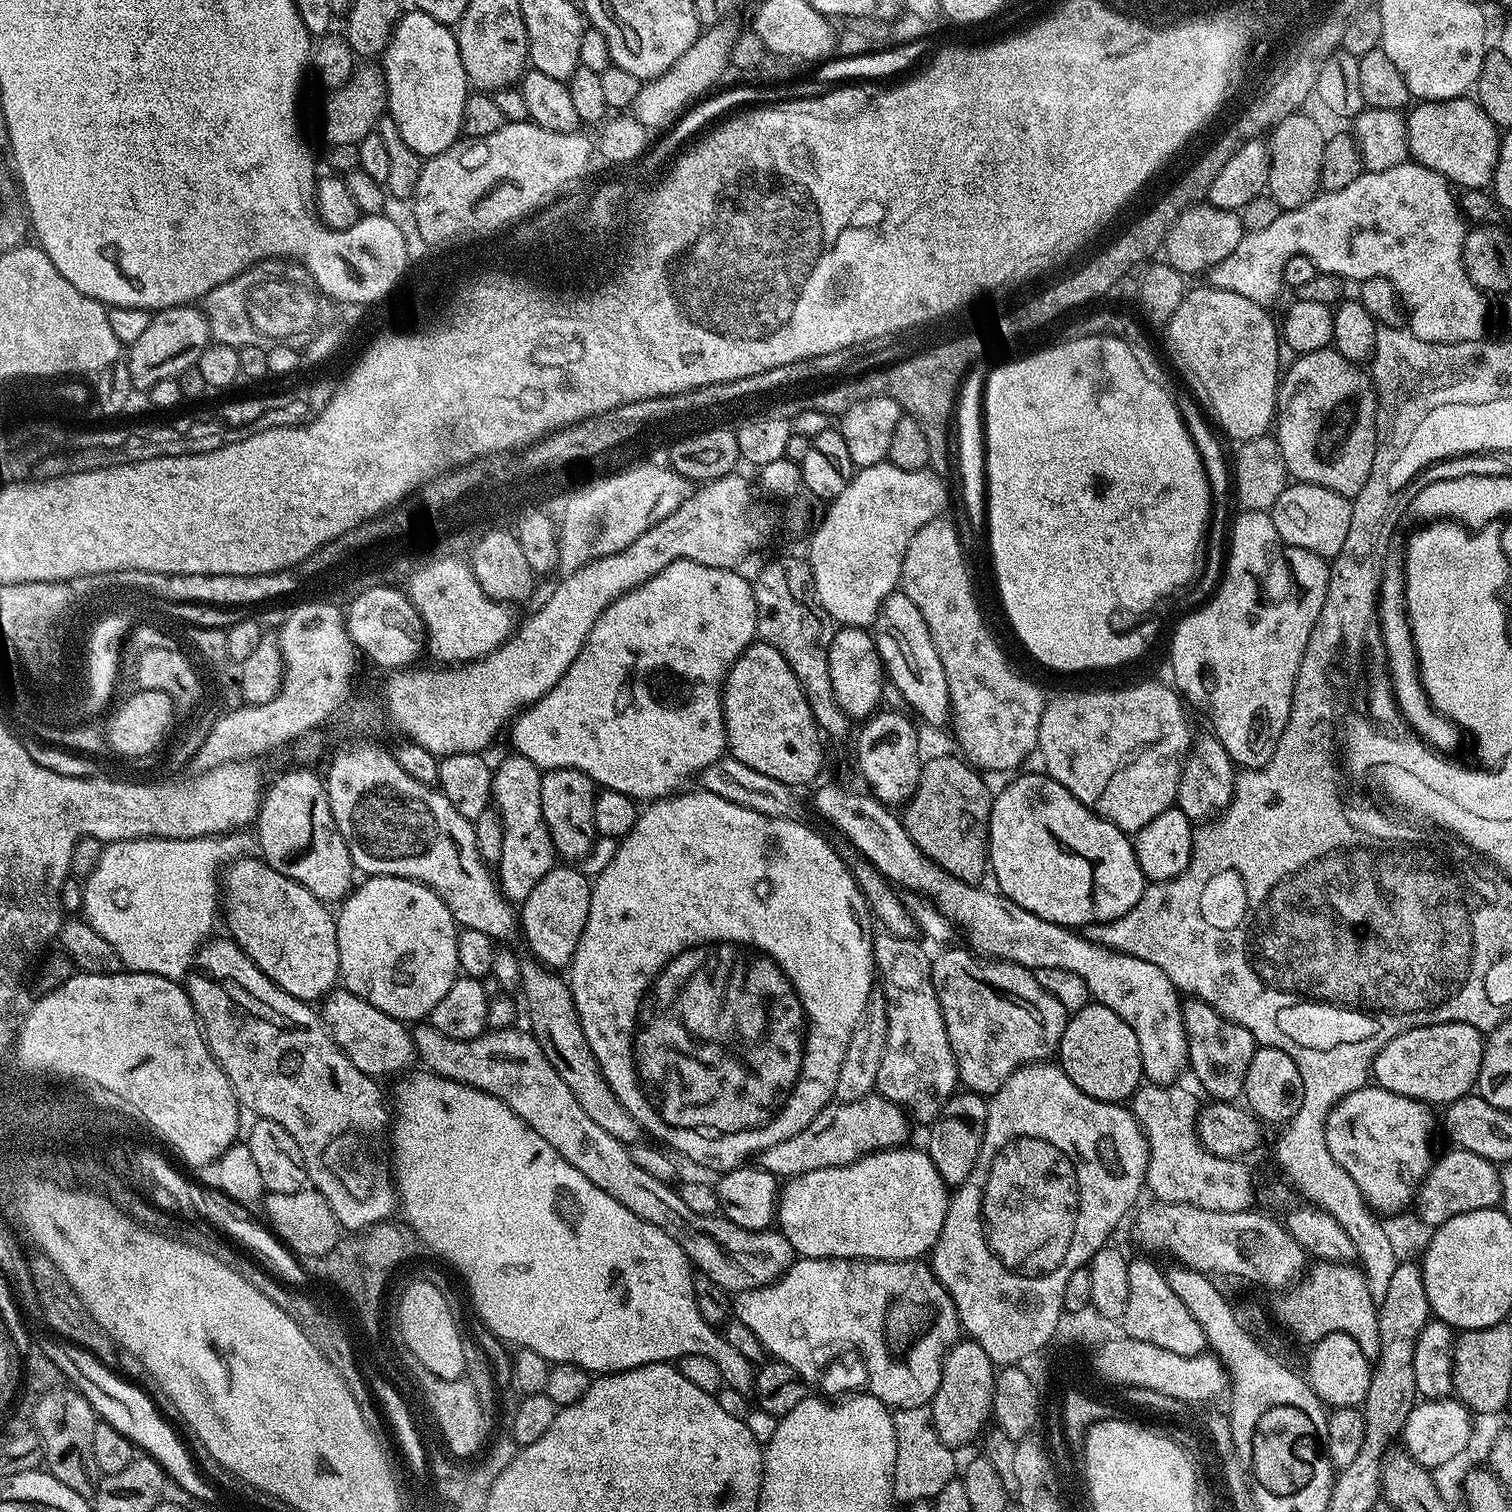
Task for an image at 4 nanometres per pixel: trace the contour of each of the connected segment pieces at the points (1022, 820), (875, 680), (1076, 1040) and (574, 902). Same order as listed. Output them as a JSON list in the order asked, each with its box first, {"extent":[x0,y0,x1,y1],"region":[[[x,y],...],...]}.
[{"extent":[988,770,1146,930],"region":[[[1037,770],[1037,772],[1028,772],[1025,776],[1019,776],[1012,778],[1017,778],[1017,780],[1010,781],[1001,792],[997,791],[995,793],[990,822],[988,823],[990,872],[991,875],[996,875],[997,885],[995,884],[995,887],[1000,895],[1005,896],[1007,900],[1014,901],[1018,906],[1022,906],[1022,910],[1030,910],[1030,914],[1034,914],[1038,918],[1046,918],[1046,922],[1062,924],[1065,928],[1073,930],[1083,929],[1090,924],[1106,924],[1110,920],[1117,920],[1122,914],[1126,914],[1138,902],[1138,898],[1142,898],[1146,887],[1146,881],[1142,870],[1138,866],[1136,850],[1129,833],[1110,822],[1106,822],[1086,806],[1082,806],[1082,802],[1078,802],[1078,798],[1074,798],[1074,794],[1070,794],[1070,790],[1066,790],[1066,786],[1062,786],[1052,776],[1045,774],[1043,771]]]},{"extent":[830,626,886,718],"region":[[[844,626],[833,635],[830,646],[830,686],[838,706],[849,718],[867,718],[881,707],[886,680],[884,664],[871,631]]]},{"extent":[1058,1002,1144,1104],"region":[[[1095,1002],[1084,1004],[1082,1010],[1069,1015],[1058,1049],[1058,1063],[1078,1090],[1111,1104],[1127,1101],[1140,1087],[1144,1074],[1134,1030],[1130,1030],[1128,1023],[1118,1018],[1114,1010]]]},{"extent":[518,866,593,970],"region":[[[557,866],[549,870],[546,878],[530,890],[530,894],[519,905],[518,928],[522,940],[528,943],[533,957],[541,964],[553,969],[564,970],[572,963],[572,955],[582,938],[586,918],[590,914],[590,898],[593,881],[576,866]]]}]

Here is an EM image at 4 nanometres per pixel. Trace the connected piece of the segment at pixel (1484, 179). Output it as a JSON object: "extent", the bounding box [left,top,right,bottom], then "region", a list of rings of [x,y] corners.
{"extent":[1407,98,1501,190],"region":[[[1472,98],[1423,101],[1407,113],[1408,155],[1415,163],[1442,174],[1460,190],[1484,190],[1493,183],[1501,129]]]}

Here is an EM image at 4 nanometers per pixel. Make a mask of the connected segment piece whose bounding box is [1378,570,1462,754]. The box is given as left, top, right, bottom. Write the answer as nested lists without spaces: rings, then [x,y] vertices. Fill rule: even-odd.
[[[1385,571],[1383,583],[1379,588],[1378,611],[1380,613],[1380,633],[1384,639],[1384,649],[1388,655],[1388,674],[1392,678],[1392,695],[1396,698],[1396,707],[1400,715],[1409,724],[1413,732],[1428,745],[1429,749],[1440,754],[1452,754],[1460,744],[1461,729],[1457,728],[1452,721],[1446,719],[1442,713],[1430,702],[1430,698],[1424,689],[1424,683],[1420,677],[1420,665],[1416,658],[1416,643],[1412,641],[1412,627],[1408,621],[1408,610],[1404,606],[1404,578],[1399,571]]]

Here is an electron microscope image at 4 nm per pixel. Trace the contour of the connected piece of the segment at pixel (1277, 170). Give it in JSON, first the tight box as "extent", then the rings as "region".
{"extent":[1267,118,1326,210],"region":[[[1314,118],[1295,119],[1281,122],[1273,127],[1268,145],[1268,187],[1267,195],[1278,202],[1282,210],[1306,206],[1321,191],[1322,154],[1326,132],[1320,129],[1320,120]]]}

